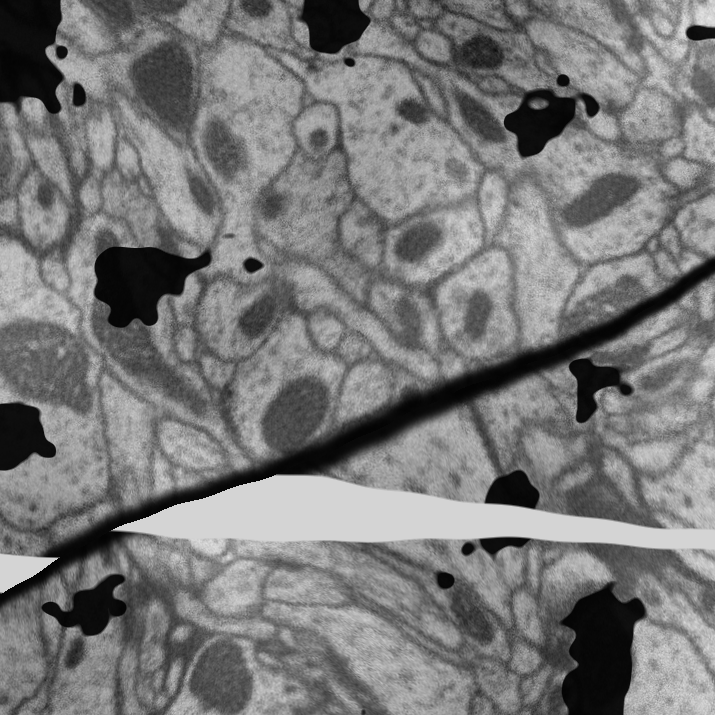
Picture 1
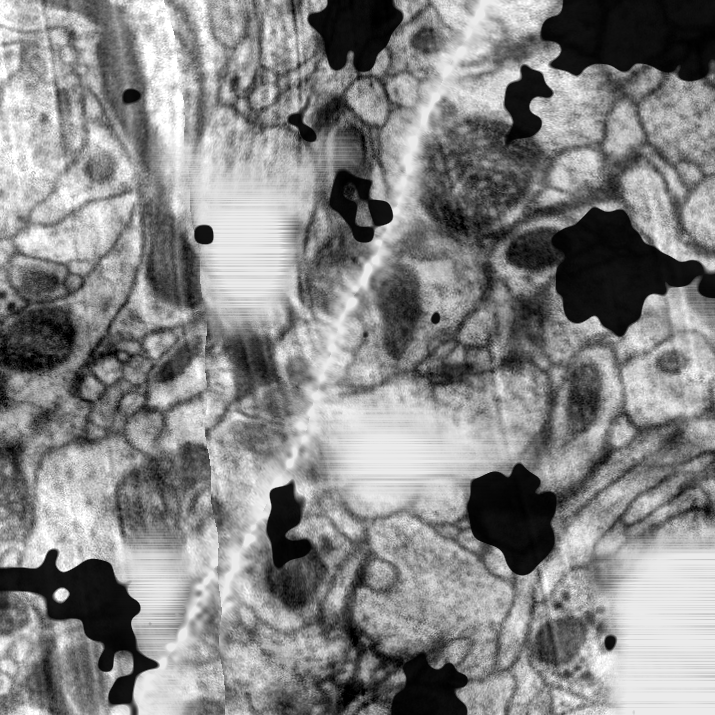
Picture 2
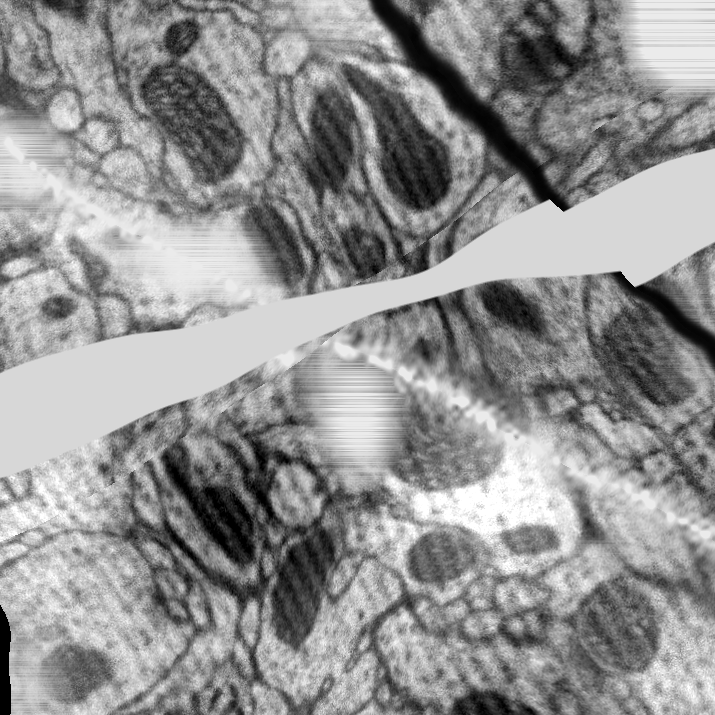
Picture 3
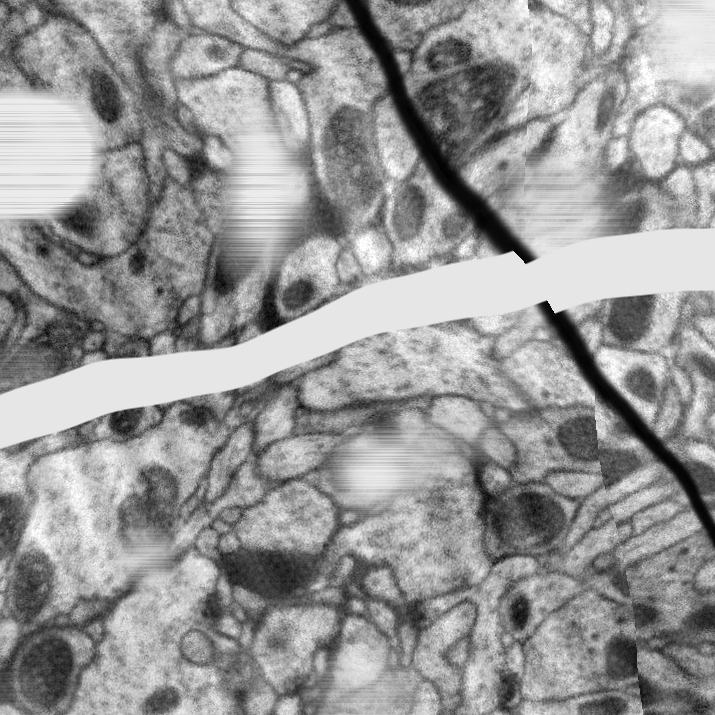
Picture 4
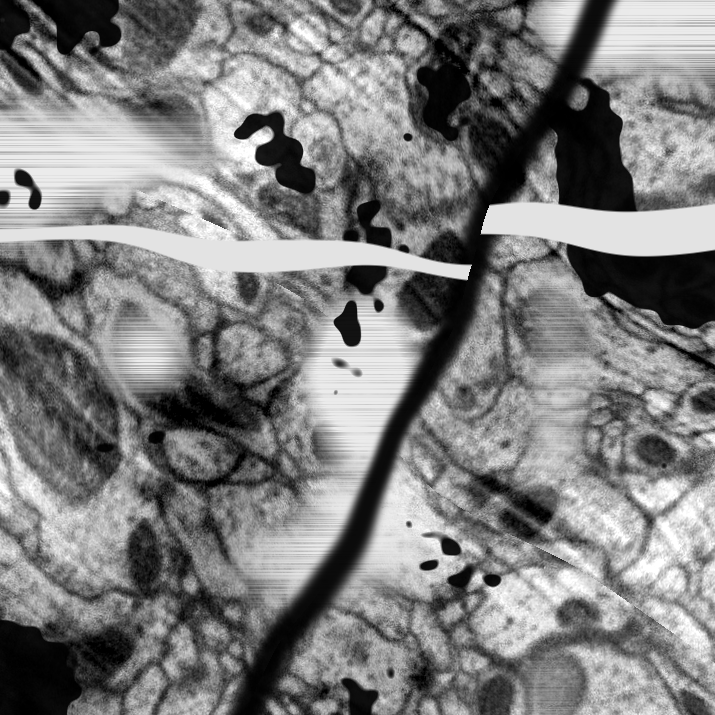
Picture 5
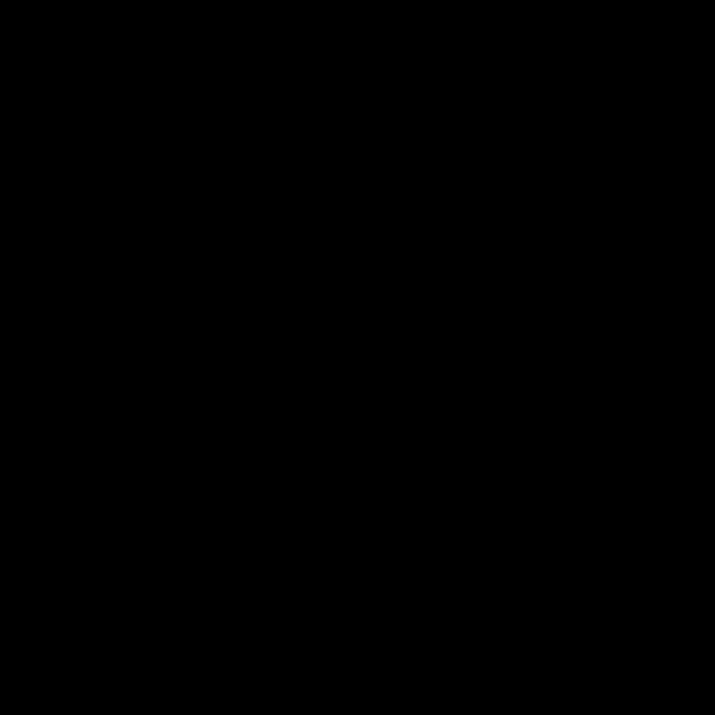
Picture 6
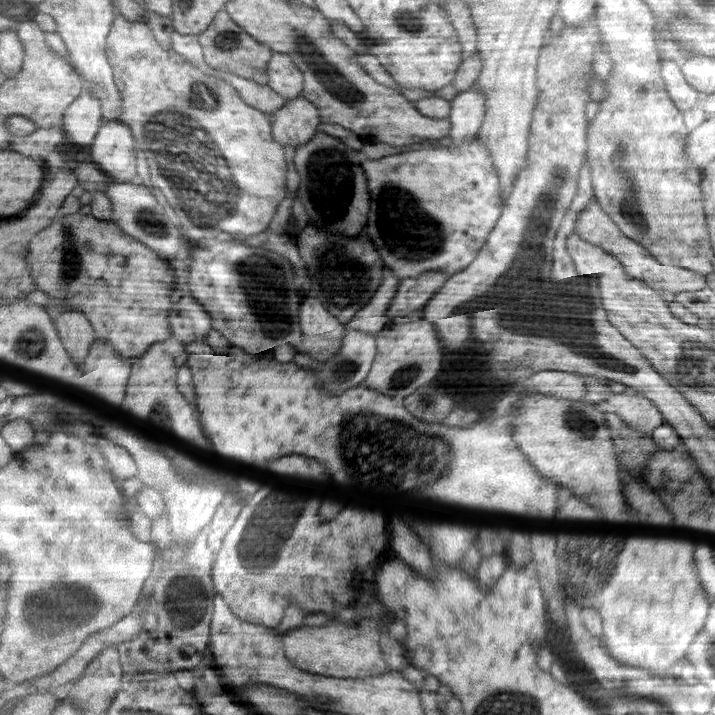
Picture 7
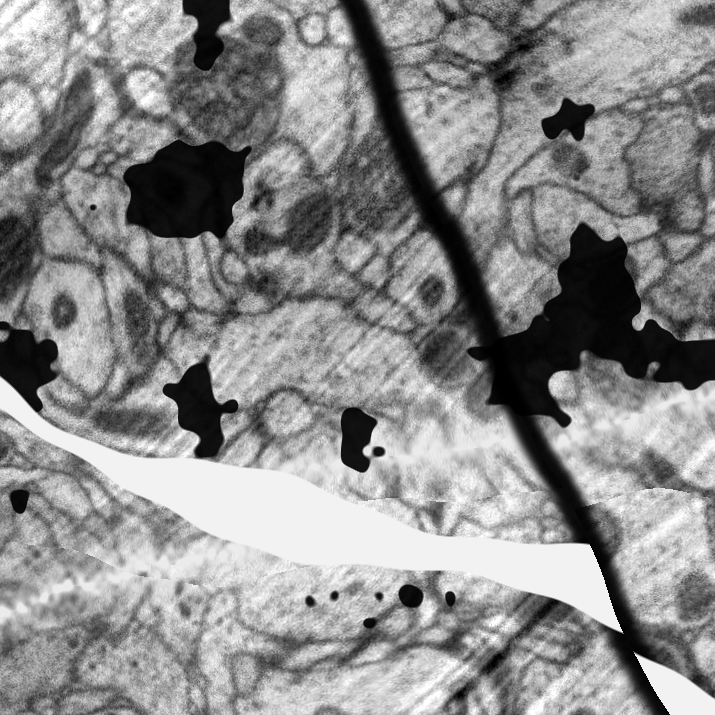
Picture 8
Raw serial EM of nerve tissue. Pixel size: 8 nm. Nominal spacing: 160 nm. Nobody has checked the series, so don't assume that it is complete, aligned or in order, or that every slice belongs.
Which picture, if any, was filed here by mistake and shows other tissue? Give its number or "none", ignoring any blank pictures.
none

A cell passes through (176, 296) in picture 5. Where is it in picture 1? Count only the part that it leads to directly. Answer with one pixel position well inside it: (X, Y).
(143, 216)

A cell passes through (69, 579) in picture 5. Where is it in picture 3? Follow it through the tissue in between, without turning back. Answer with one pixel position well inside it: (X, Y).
(48, 332)

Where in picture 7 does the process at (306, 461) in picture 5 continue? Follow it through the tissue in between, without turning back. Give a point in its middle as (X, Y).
(353, 364)

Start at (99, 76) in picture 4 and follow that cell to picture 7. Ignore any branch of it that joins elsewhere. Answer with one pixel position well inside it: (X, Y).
(595, 227)

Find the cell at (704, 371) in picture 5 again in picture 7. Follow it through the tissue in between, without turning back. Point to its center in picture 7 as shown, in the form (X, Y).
(684, 353)

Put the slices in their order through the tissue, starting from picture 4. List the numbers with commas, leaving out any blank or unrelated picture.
4, 8, 2, 7, 3, 1, 5

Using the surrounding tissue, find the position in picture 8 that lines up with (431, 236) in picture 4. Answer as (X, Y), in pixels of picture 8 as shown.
(288, 240)

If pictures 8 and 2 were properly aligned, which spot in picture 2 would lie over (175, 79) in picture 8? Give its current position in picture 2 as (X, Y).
(522, 154)

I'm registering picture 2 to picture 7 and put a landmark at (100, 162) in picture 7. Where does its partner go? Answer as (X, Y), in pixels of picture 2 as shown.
(610, 200)

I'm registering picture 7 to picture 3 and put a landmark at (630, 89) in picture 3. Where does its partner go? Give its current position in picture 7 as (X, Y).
(628, 101)

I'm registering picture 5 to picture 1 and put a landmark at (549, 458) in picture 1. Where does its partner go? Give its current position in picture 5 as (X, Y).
(534, 508)

